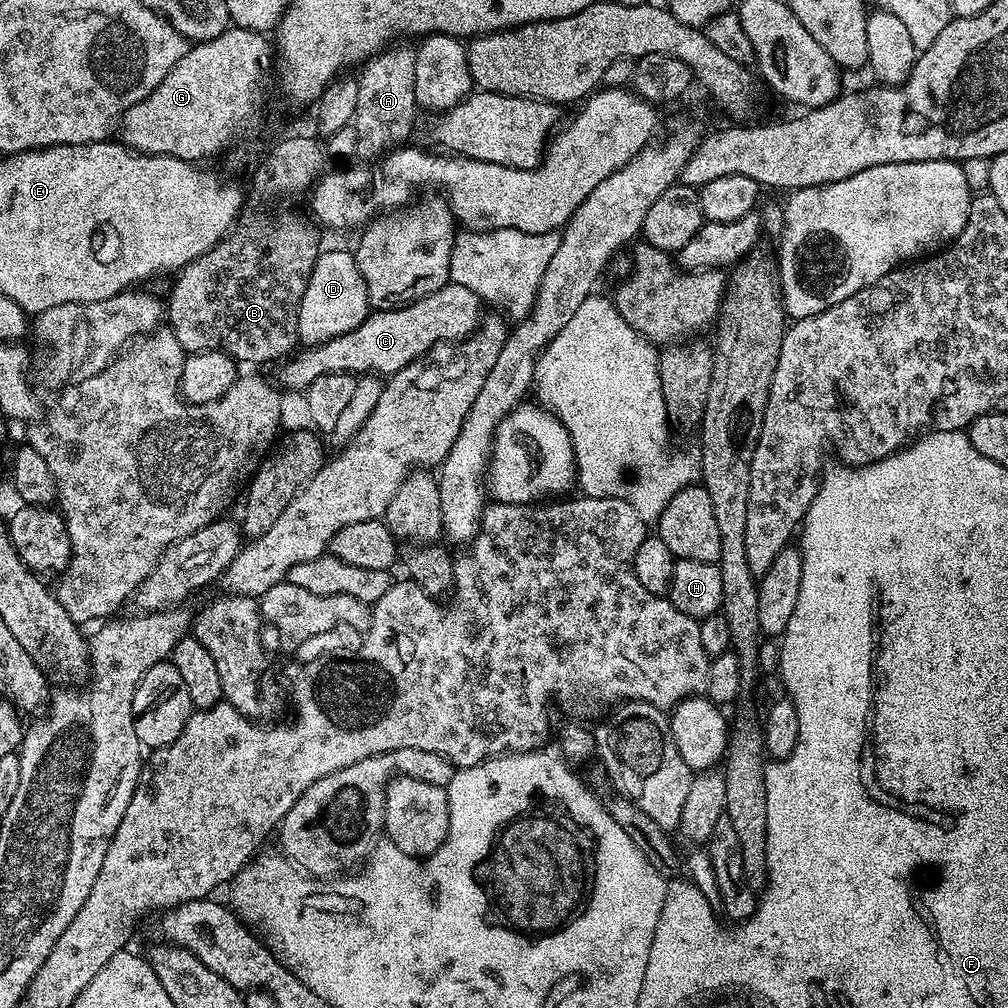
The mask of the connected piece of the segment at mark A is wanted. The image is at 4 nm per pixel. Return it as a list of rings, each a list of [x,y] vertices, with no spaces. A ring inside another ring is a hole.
[[[397,43],[395,46],[389,46],[385,48],[383,52],[377,52],[376,55],[371,56],[371,58],[364,61],[362,65],[362,71],[364,71],[364,73],[359,73],[358,76],[358,102],[356,103],[356,115],[354,117],[354,131],[356,133],[357,141],[359,141],[361,145],[372,144],[373,150],[376,152],[381,151],[380,153],[383,153],[385,150],[391,150],[397,146],[403,145],[405,141],[407,141],[404,139],[406,139],[407,136],[411,134],[412,122],[416,118],[416,112],[418,113],[416,91],[414,90],[414,62],[416,61],[416,48],[412,46],[410,46],[410,48],[407,48],[407,46],[404,44],[407,43]]]

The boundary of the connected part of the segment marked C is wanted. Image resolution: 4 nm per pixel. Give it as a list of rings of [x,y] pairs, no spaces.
[[[449,281],[433,294],[424,295],[409,304],[400,305],[398,308],[377,309],[371,311],[369,316],[346,334],[331,339],[330,342],[309,345],[293,353],[280,370],[281,382],[290,388],[307,389],[315,378],[320,378],[326,373],[346,372],[349,374],[375,374],[389,376],[407,366],[410,362],[420,359],[435,344],[455,342],[472,335],[482,319],[482,301],[476,292],[467,290],[466,286]]]

